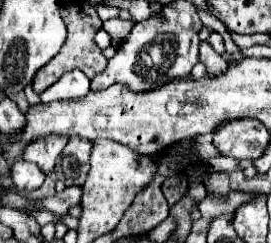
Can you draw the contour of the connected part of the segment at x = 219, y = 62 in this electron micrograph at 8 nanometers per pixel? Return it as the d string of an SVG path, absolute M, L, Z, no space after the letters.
M201 42L201 62L207 66L209 74L221 74L221 70L225 70L225 60L207 44L207 42Z

